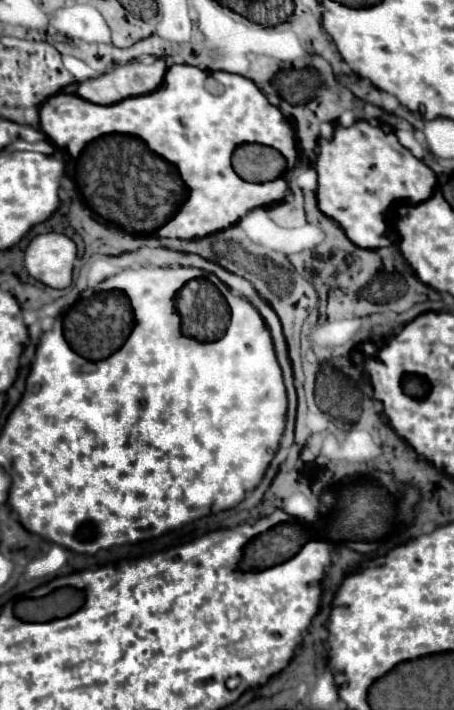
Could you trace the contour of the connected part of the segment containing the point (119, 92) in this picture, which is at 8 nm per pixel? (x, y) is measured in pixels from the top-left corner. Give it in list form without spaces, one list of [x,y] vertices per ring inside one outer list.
[[[157,58],[153,64],[123,64],[99,78],[81,82],[77,94],[93,104],[115,104],[129,96],[141,96],[155,90],[163,80],[165,70],[163,58]]]

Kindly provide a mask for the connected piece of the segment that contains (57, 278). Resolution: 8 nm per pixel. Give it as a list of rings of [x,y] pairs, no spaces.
[[[47,232],[29,242],[23,264],[27,272],[45,286],[67,288],[71,284],[75,258],[77,248],[71,238],[65,234]]]

